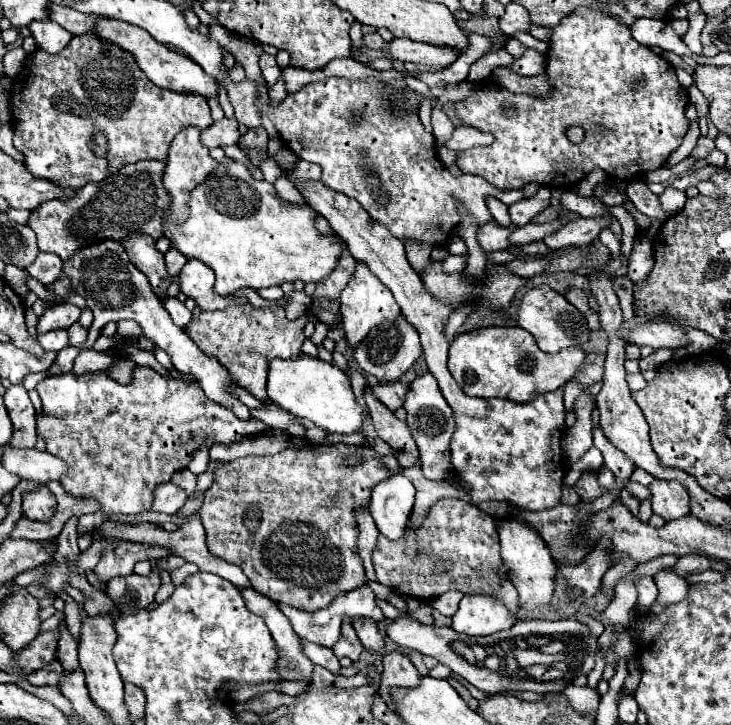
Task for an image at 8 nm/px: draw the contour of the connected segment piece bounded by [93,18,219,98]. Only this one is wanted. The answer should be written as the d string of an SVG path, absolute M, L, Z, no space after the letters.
M101 18L101 26L97 26L97 30L93 30L93 34L101 36L103 42L113 42L113 44L121 46L123 50L129 50L131 54L135 54L137 64L141 66L141 70L147 74L147 78L153 84L157 84L165 90L181 92L181 94L201 94L205 98L219 98L219 86L217 86L217 80L213 76L205 74L201 70L201 66L197 66L191 58L185 58L183 54L153 40L151 34L147 34L143 28L137 28L137 26L127 24L123 20Z

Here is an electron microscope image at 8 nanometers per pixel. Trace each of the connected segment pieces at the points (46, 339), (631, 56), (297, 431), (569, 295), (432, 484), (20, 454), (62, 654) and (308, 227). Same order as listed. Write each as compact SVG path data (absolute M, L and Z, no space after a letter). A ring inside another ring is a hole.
M49 330L45 334L37 334L37 340L43 350L59 352L69 346L69 332L67 330Z
M577 6L553 28L547 60L545 76L553 88L545 98L511 94L491 80L483 80L475 84L473 92L465 100L455 102L455 114L463 126L473 126L479 132L493 132L495 136L495 142L489 146L457 152L457 166L461 172L481 176L499 190L519 190L529 182L553 188L569 188L595 168L603 170L615 182L623 180L625 176L627 180L635 180L639 174L661 168L669 154L681 146L689 128L689 120L685 118L689 96L683 88L679 92L679 82L673 66L651 48L635 42L629 26L599 10ZM505 106L515 108L515 114L505 116ZM569 126L585 128L585 140L577 144L571 142L565 136Z
M267 402L267 408L265 408L265 410L253 410L253 418L265 422L265 424L271 426L271 428L283 428L283 430L287 430L291 436L305 436L305 428L301 428L291 414L283 412L283 410L281 410L277 404L273 404L273 402Z
M569 288L569 290L565 292L565 298L567 298L575 308L579 308L581 312L585 312L585 310L589 308L589 304L587 304L587 294L585 294L581 288Z
M421 464L405 468L403 474L415 484L417 488L417 498L415 498L415 508L411 514L411 520L415 524L421 524L427 518L429 508L439 502L441 498L461 498L461 490L457 490L455 486L449 486L443 480L427 480L421 474Z
M7 446L1 462L9 472L17 474L19 478L35 480L39 484L47 484L51 480L61 480L61 476L69 474L69 470L71 470L71 466L65 460L55 458L53 454L41 452L37 448L17 450L17 448Z
M61 622L59 628L61 628L61 642L59 642L59 648L57 648L57 658L67 672L75 672L75 670L79 670L77 642L75 642L75 638L71 636L71 632L67 630L65 622Z
M213 148L211 156L219 162L215 190L213 176L209 176L189 192L189 216L169 226L173 248L187 258L205 262L217 276L214 290L221 296L239 288L259 290L283 282L319 282L325 278L337 264L341 240L335 234L323 236L313 226L315 210L281 200L273 184L253 180L241 162L225 156L223 148Z

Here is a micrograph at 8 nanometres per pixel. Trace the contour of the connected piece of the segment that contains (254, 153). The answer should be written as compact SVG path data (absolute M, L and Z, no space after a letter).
M251 128L247 134L241 136L239 148L249 156L249 160L255 166L259 166L267 158L267 142L269 142L269 136L265 128Z

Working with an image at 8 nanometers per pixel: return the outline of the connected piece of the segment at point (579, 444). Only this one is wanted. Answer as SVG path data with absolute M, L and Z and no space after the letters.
M601 382L593 384L593 388L575 402L577 422L573 428L569 428L565 432L565 438L563 438L563 454L571 462L581 458L581 454L585 454L585 450L589 450L593 446L591 410L593 410L593 396L599 392L599 388L601 388Z

